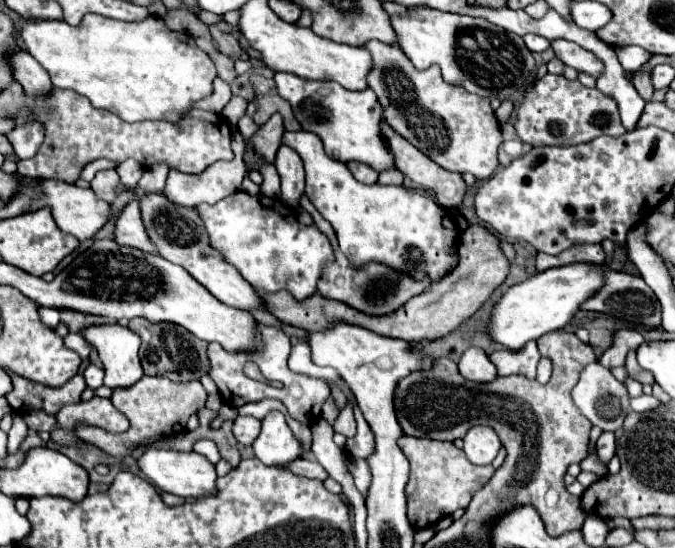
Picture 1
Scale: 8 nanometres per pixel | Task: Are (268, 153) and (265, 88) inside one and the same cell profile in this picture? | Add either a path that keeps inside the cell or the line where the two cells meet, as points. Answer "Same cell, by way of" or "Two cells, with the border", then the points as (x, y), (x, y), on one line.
Two cells, with the border (260, 126), (263, 126), (273, 116), (273, 113), (279, 112), (282, 115), (282, 120), (284, 121), (286, 132)

